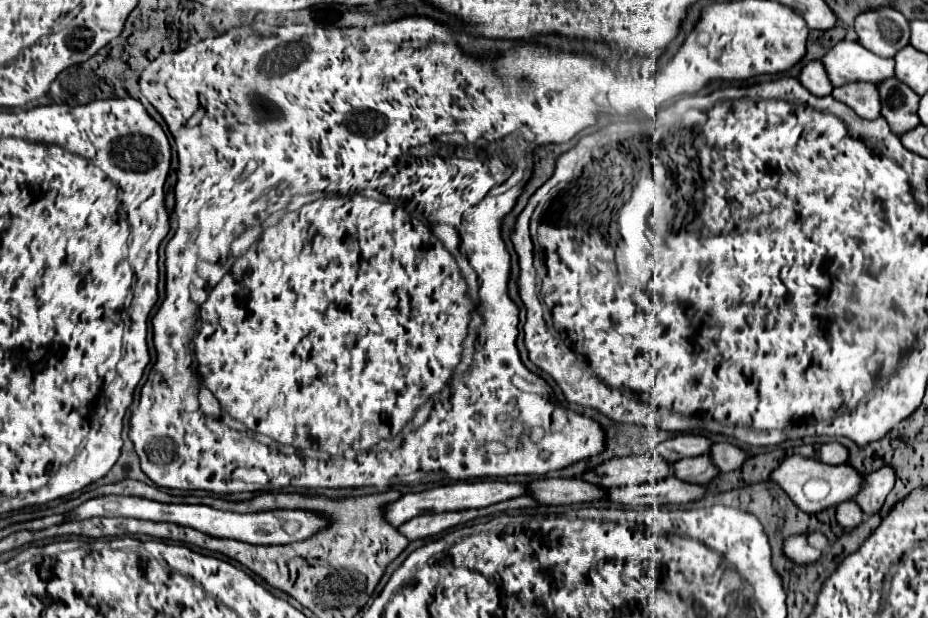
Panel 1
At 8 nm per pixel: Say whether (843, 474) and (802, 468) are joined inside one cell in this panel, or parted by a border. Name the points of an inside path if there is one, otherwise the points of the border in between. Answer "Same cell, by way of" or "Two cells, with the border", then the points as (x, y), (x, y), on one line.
Same cell, by way of (823, 475)

